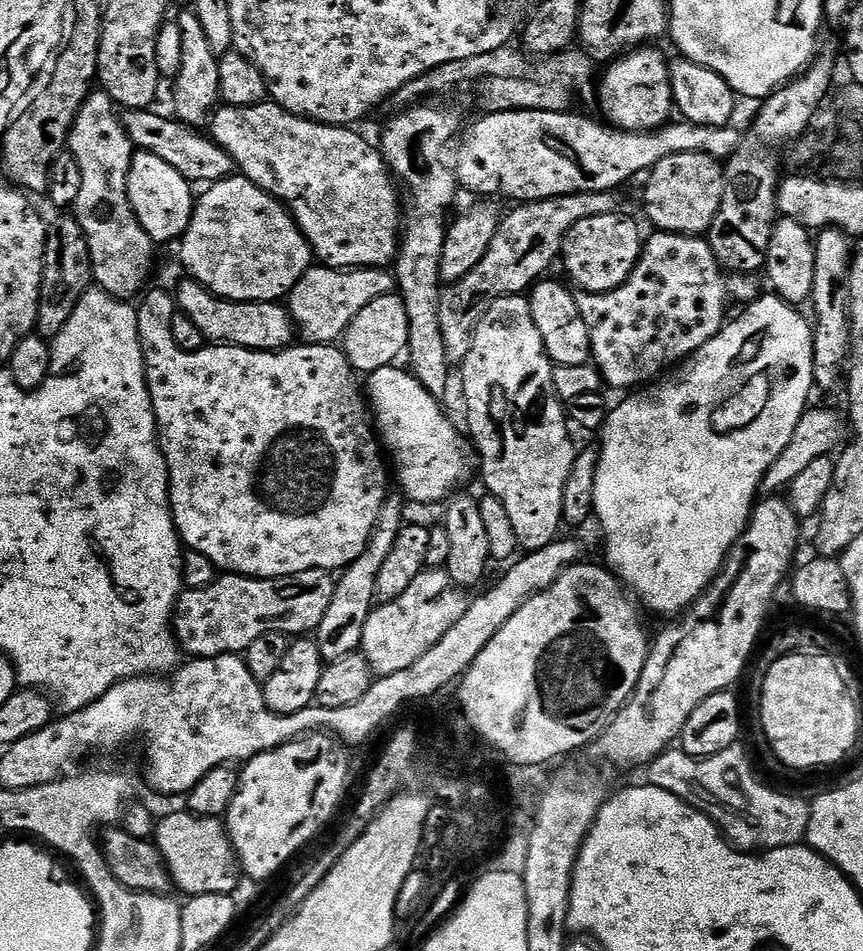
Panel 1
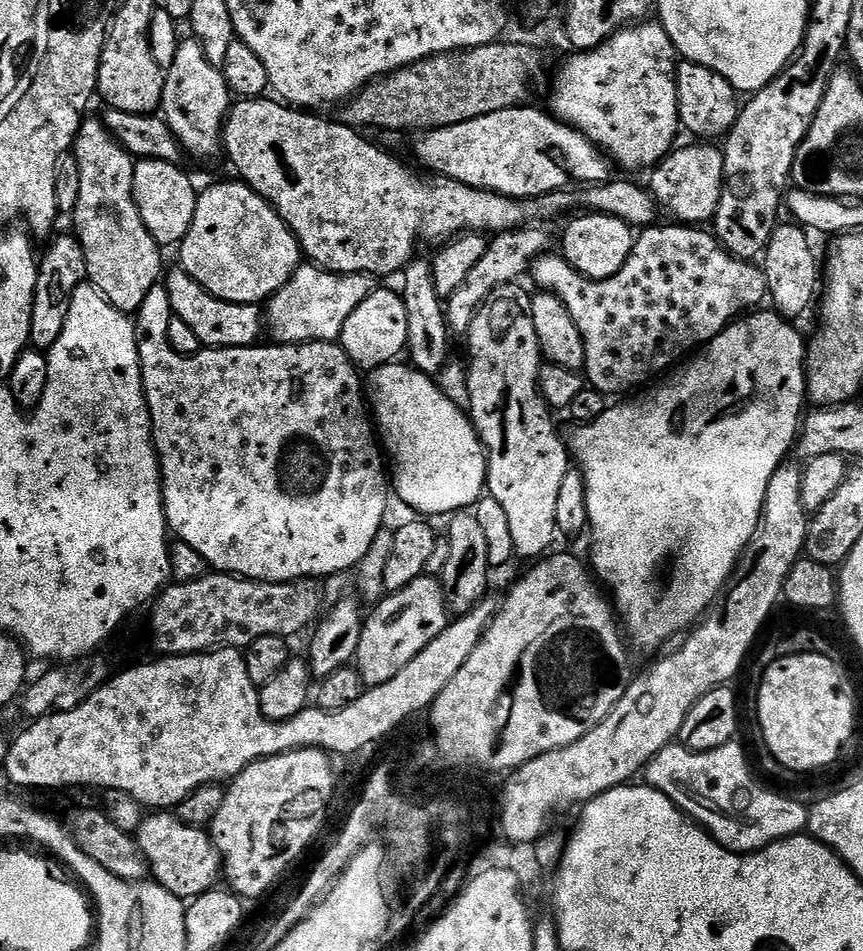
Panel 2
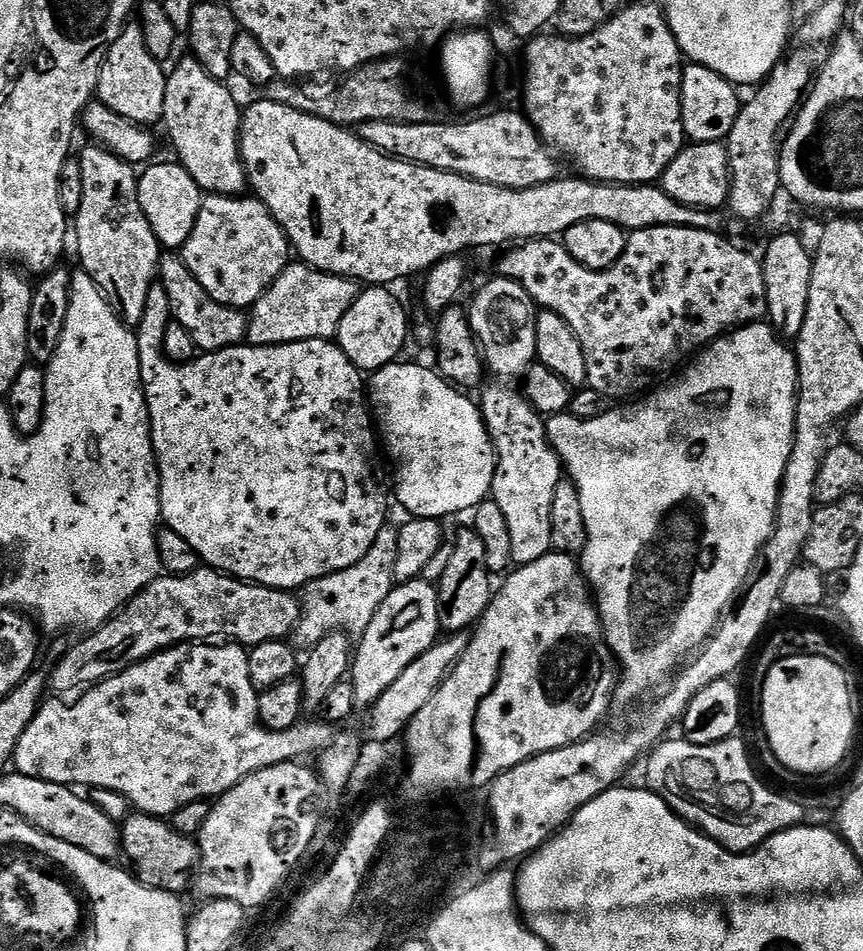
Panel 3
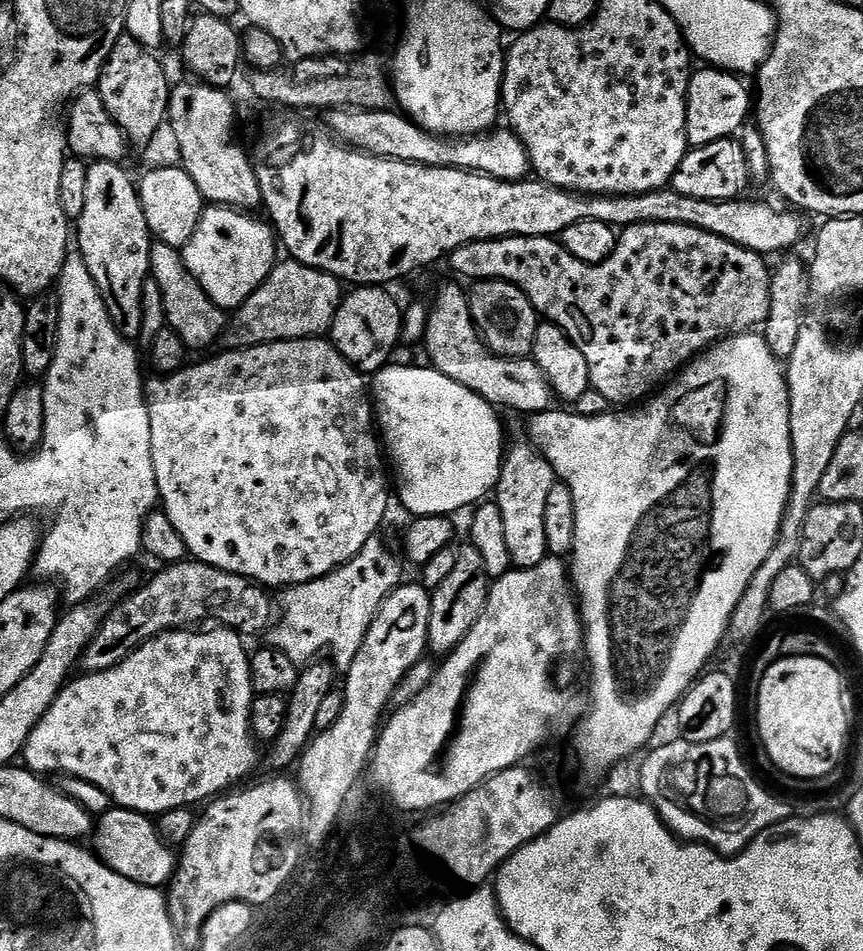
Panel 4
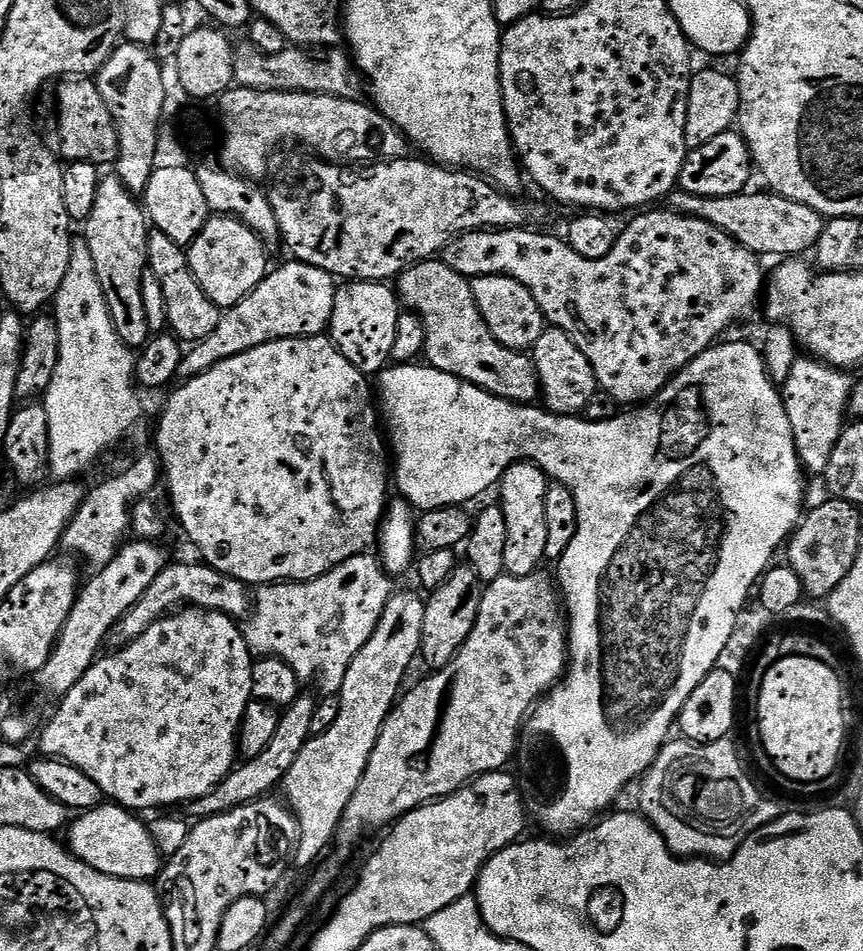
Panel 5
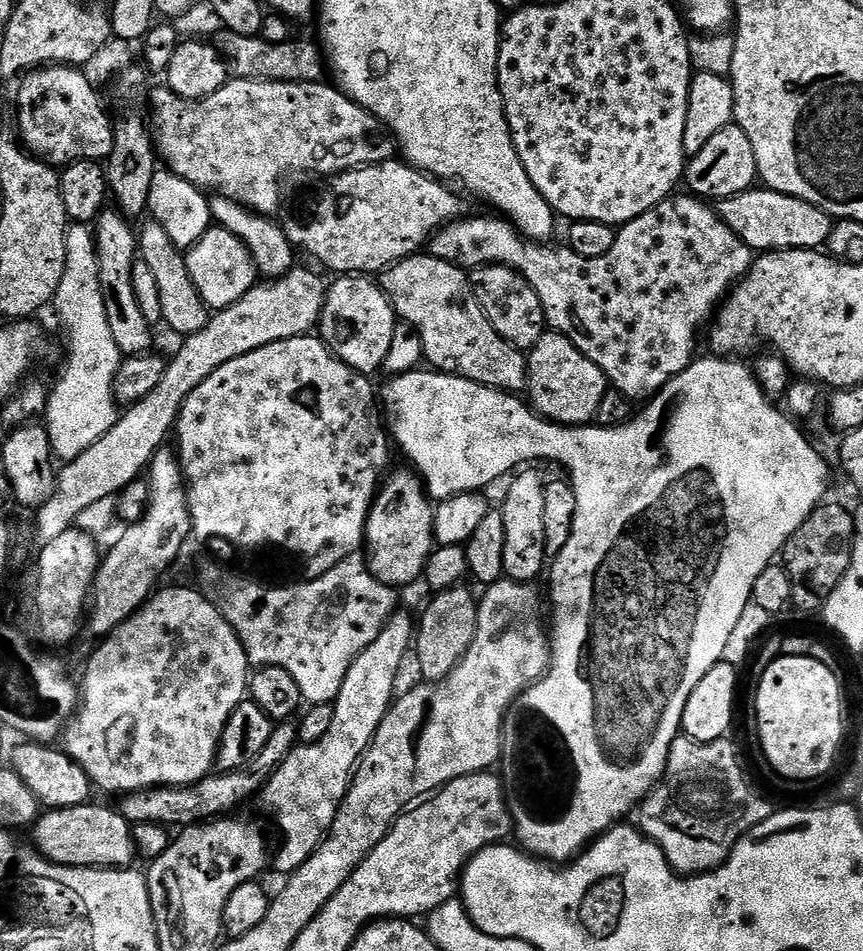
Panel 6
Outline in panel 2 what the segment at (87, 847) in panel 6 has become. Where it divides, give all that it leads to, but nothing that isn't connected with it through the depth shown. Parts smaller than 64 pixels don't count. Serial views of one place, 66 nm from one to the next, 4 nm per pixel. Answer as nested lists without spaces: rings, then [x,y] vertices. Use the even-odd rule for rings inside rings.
[[[156,810],[145,815],[142,826],[134,834],[138,846],[148,859],[150,876],[179,900],[191,902],[204,892],[213,891],[222,874],[220,855],[211,835],[205,829],[187,824],[168,810]]]

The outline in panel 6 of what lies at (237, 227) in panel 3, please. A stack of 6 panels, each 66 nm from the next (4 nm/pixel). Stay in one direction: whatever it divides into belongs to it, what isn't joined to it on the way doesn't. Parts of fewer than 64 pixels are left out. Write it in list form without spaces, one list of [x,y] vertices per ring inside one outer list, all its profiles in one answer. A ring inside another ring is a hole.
[[[213,226],[208,229],[193,248],[187,249],[186,259],[190,278],[194,286],[198,286],[198,294],[202,302],[206,302],[209,310],[219,310],[238,302],[251,288],[258,283],[258,273],[254,266],[254,258],[250,250],[230,230]]]

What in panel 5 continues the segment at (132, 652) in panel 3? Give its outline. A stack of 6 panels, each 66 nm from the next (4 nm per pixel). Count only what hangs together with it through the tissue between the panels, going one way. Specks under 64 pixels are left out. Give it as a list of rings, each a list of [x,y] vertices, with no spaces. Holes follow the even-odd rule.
[[[207,562],[200,564],[172,564],[169,563],[150,582],[146,594],[134,602],[134,606],[112,628],[111,643],[116,646],[129,644],[138,634],[142,634],[154,622],[185,606],[206,608],[209,612],[221,612],[233,618],[244,618],[251,613],[254,607],[253,597],[250,595],[249,585],[240,580],[231,580],[218,570],[214,570]],[[241,616],[241,617],[240,617]]]

